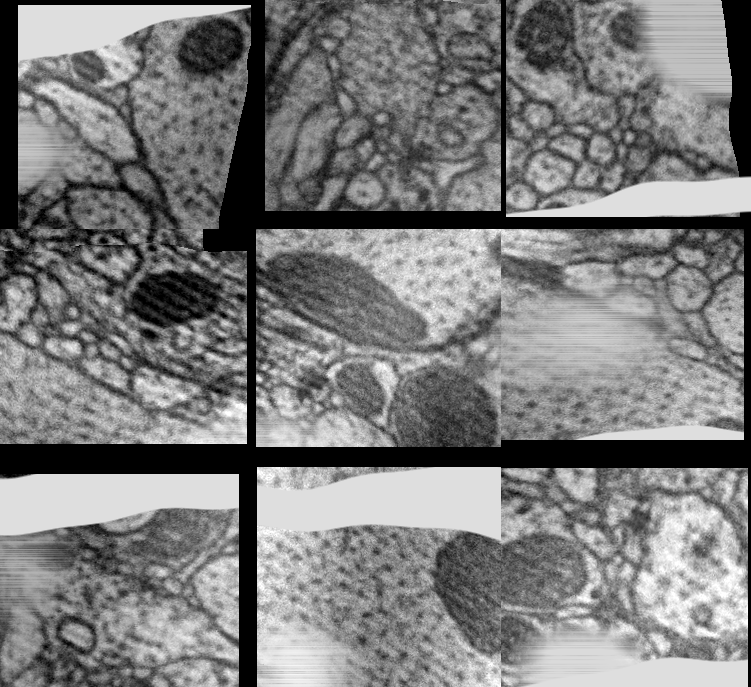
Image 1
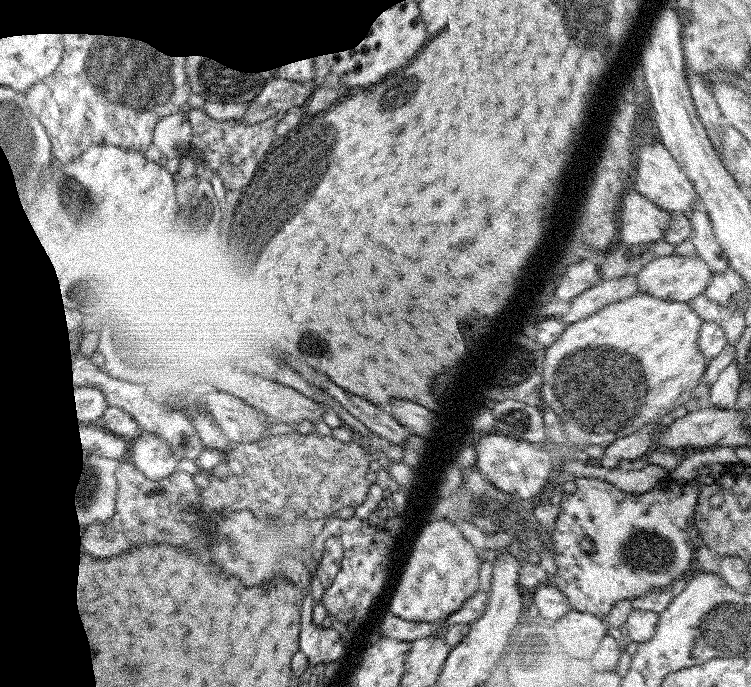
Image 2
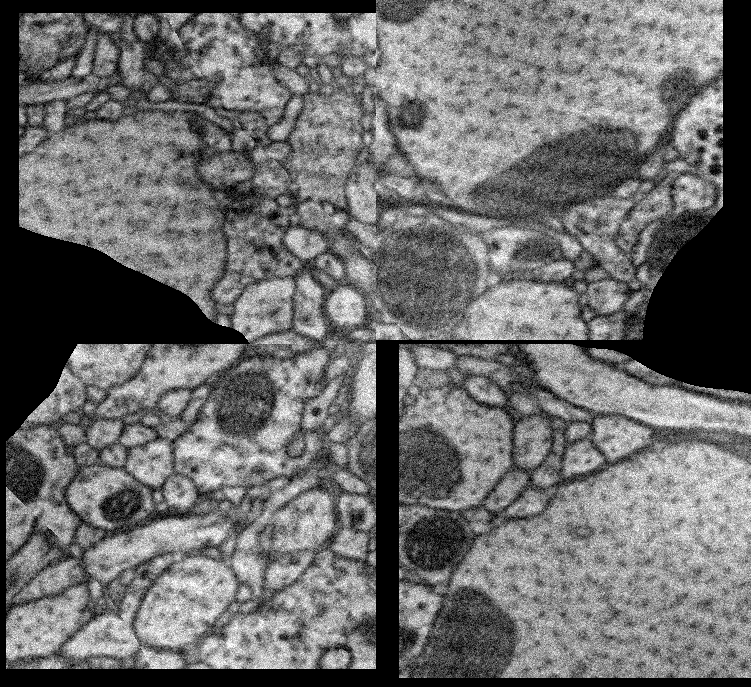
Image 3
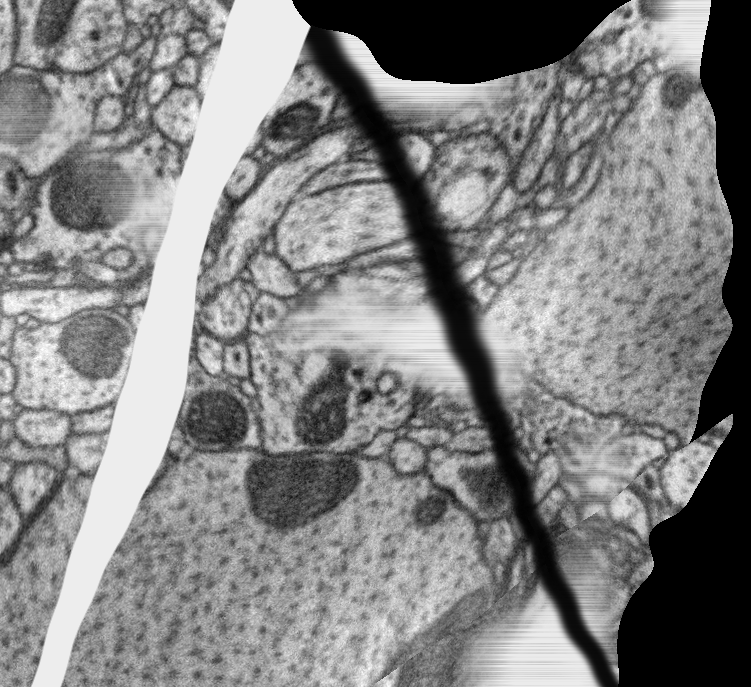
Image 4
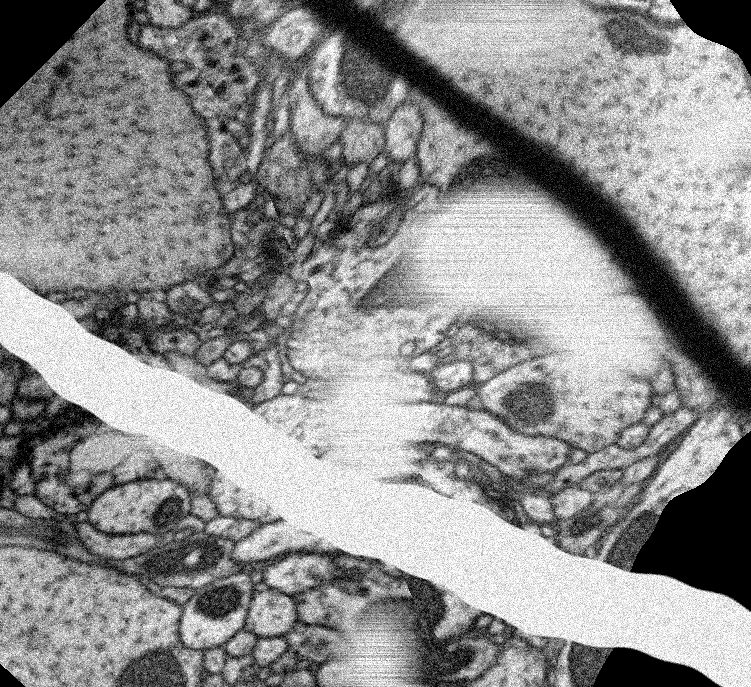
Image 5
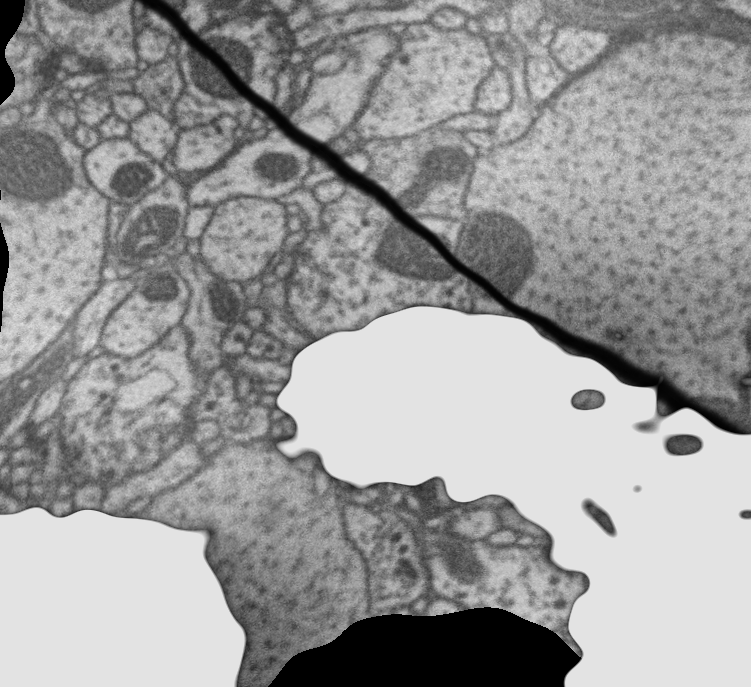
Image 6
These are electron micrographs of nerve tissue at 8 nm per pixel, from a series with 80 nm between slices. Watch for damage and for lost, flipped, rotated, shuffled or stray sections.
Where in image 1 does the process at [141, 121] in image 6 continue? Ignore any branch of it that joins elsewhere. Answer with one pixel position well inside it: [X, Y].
[549, 173]

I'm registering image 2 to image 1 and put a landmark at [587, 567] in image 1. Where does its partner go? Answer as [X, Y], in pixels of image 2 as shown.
[609, 432]

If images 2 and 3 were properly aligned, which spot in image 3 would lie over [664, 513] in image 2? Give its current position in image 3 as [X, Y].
[292, 386]

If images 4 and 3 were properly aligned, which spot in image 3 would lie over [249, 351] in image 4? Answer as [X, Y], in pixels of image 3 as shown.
[332, 554]

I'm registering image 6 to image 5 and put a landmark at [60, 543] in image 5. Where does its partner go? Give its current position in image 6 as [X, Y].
[65, 340]

